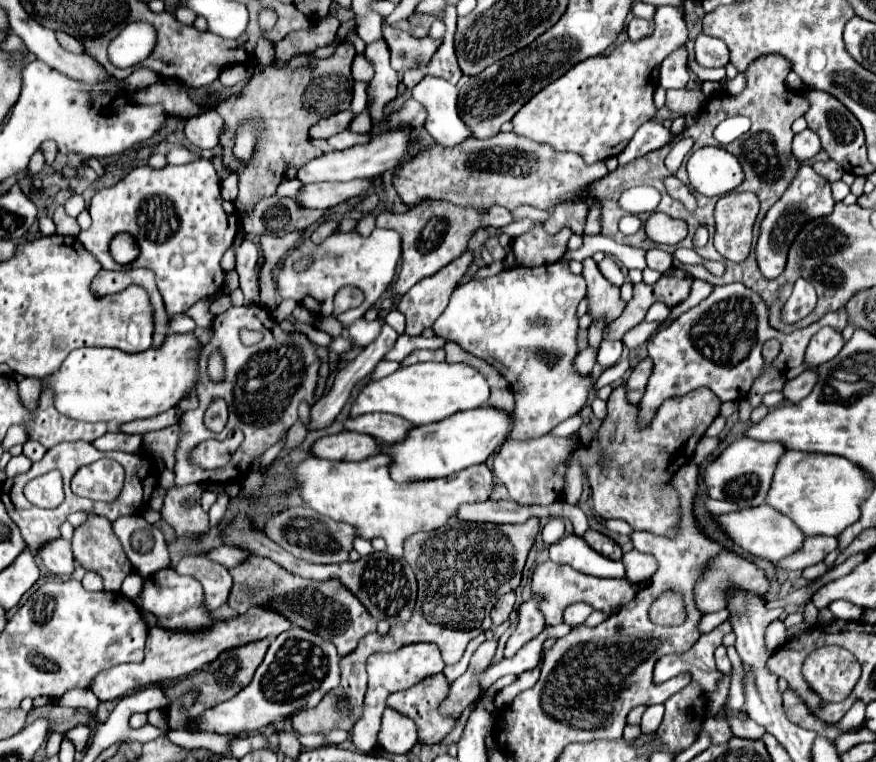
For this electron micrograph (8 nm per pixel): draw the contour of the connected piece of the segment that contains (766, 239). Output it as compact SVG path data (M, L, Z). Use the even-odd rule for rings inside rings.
M806 163L800 165L796 177L792 179L792 183L784 191L784 195L768 209L768 213L760 225L760 237L756 243L756 261L758 261L758 267L766 279L776 279L784 271L784 265L788 259L788 249L792 245L792 243L786 243L786 237L790 233L792 235L798 233L804 223L818 219L818 217L826 217L828 213L832 213L834 203L836 201L832 197L830 183L824 177L816 175L810 169L810 165L806 165Z

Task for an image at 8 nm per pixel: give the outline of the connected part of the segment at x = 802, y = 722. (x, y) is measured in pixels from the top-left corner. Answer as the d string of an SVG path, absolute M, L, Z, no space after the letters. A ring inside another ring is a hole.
M786 689L786 693L784 693L784 713L792 723L796 723L804 729L812 729L814 733L824 735L828 739L836 739L840 735L840 731L836 731L832 725L828 725L828 723L820 721L816 715L812 715L810 709L806 707L806 703L802 699L798 699L798 695L792 689Z

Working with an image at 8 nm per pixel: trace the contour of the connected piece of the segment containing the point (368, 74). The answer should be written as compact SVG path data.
M356 55L352 63L352 77L356 81L370 81L372 79L372 63L362 55Z

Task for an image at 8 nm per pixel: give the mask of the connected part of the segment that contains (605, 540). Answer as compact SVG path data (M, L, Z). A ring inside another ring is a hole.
M588 529L588 531L584 533L584 539L586 539L586 543L588 543L594 551L602 553L604 557L614 559L614 561L620 561L620 559L622 559L622 549L620 549L620 545L618 545L616 541L612 541L610 537L606 537L606 535L602 535L602 533L594 531L594 529Z

